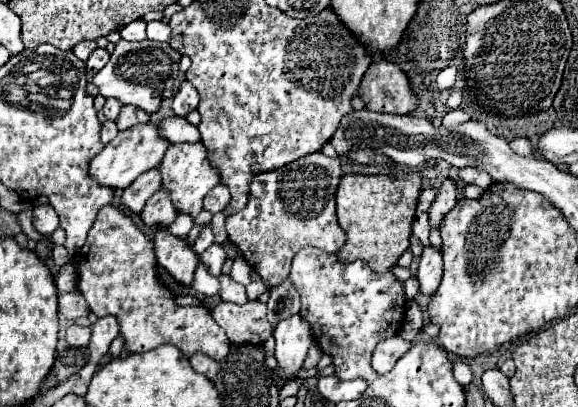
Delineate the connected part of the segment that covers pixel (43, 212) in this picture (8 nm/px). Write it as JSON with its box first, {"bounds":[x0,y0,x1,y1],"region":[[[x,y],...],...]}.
{"bounds":[32,205,58,235],"region":[[[50,205],[34,207],[32,225],[36,227],[38,233],[42,233],[42,235],[52,235],[54,229],[58,227],[58,215],[54,213],[54,207],[50,207]]]}

